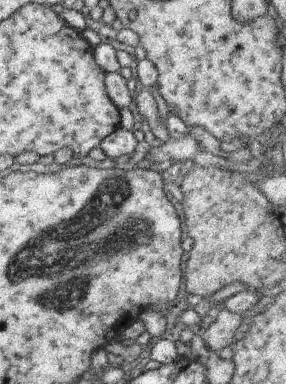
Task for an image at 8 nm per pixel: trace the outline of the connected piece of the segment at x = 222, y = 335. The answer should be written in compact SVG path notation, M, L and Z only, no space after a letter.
M220 306L214 318L199 338L199 342L209 351L216 352L232 344L235 331L243 329L246 321L239 314L229 312Z

